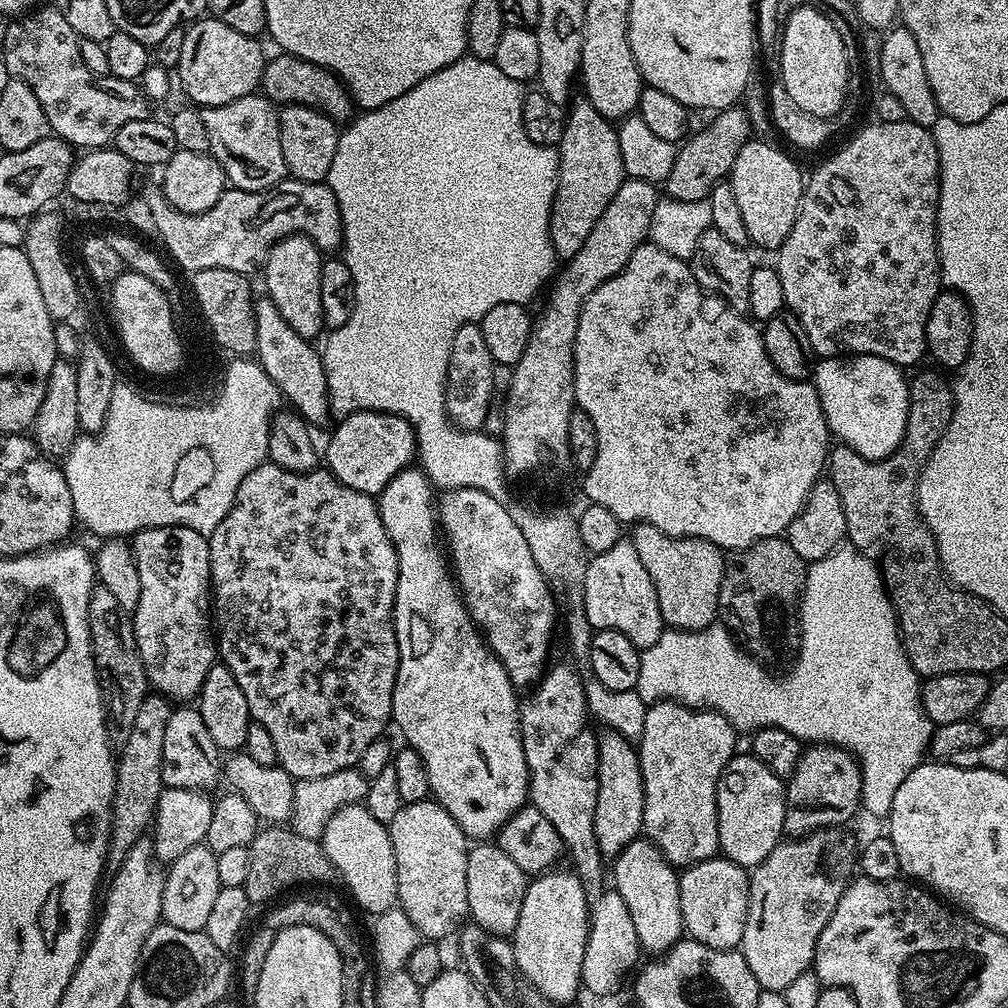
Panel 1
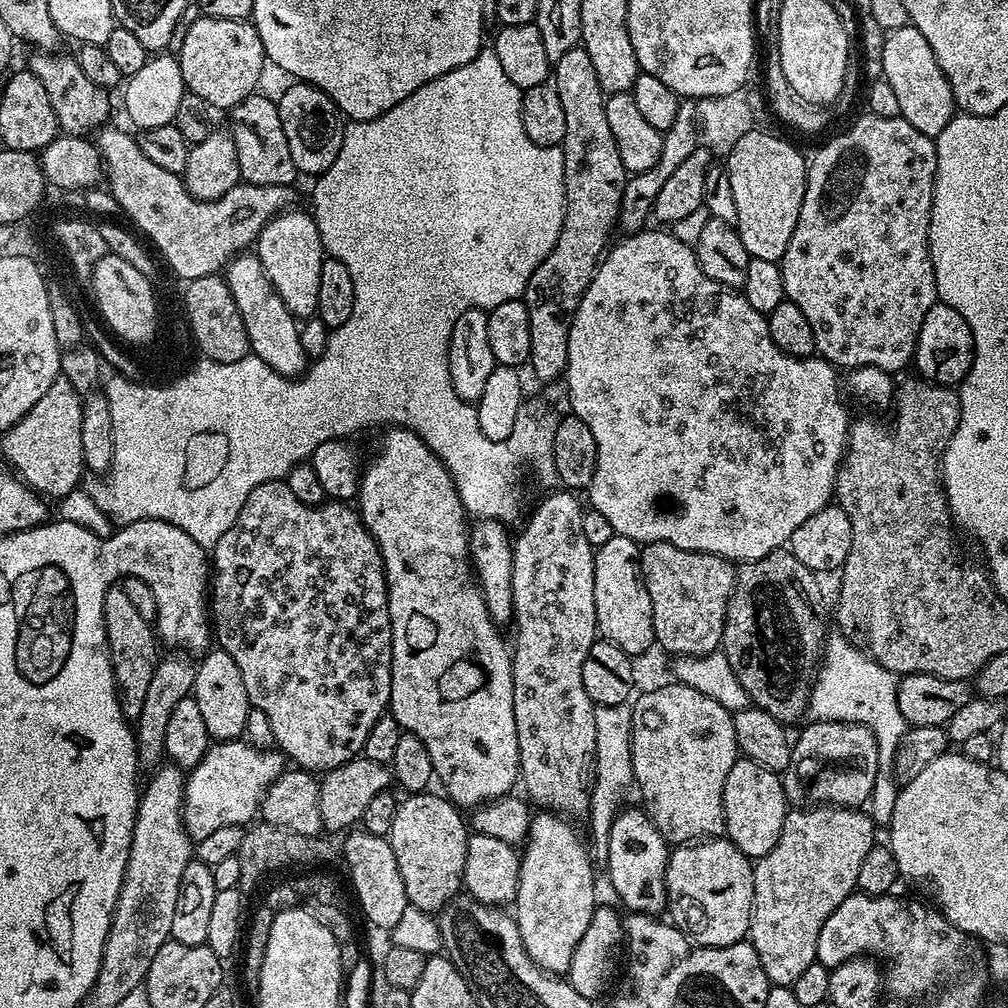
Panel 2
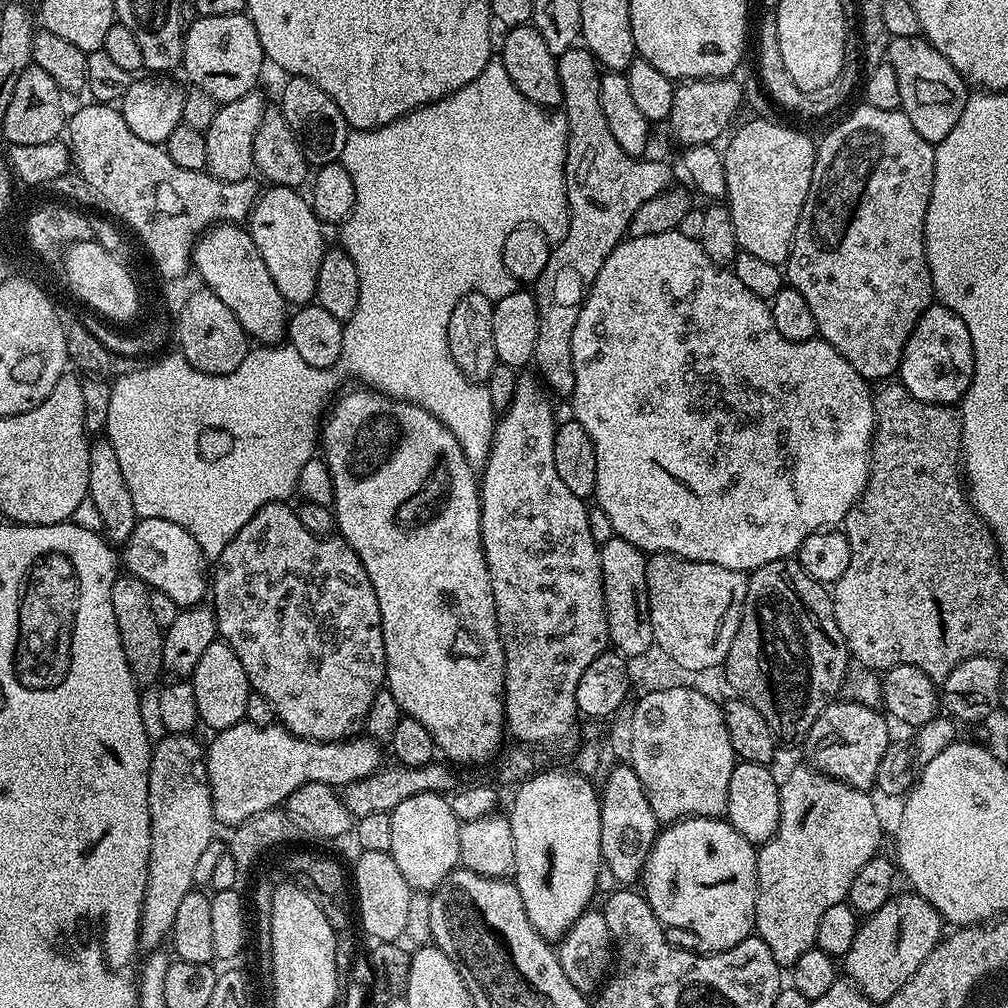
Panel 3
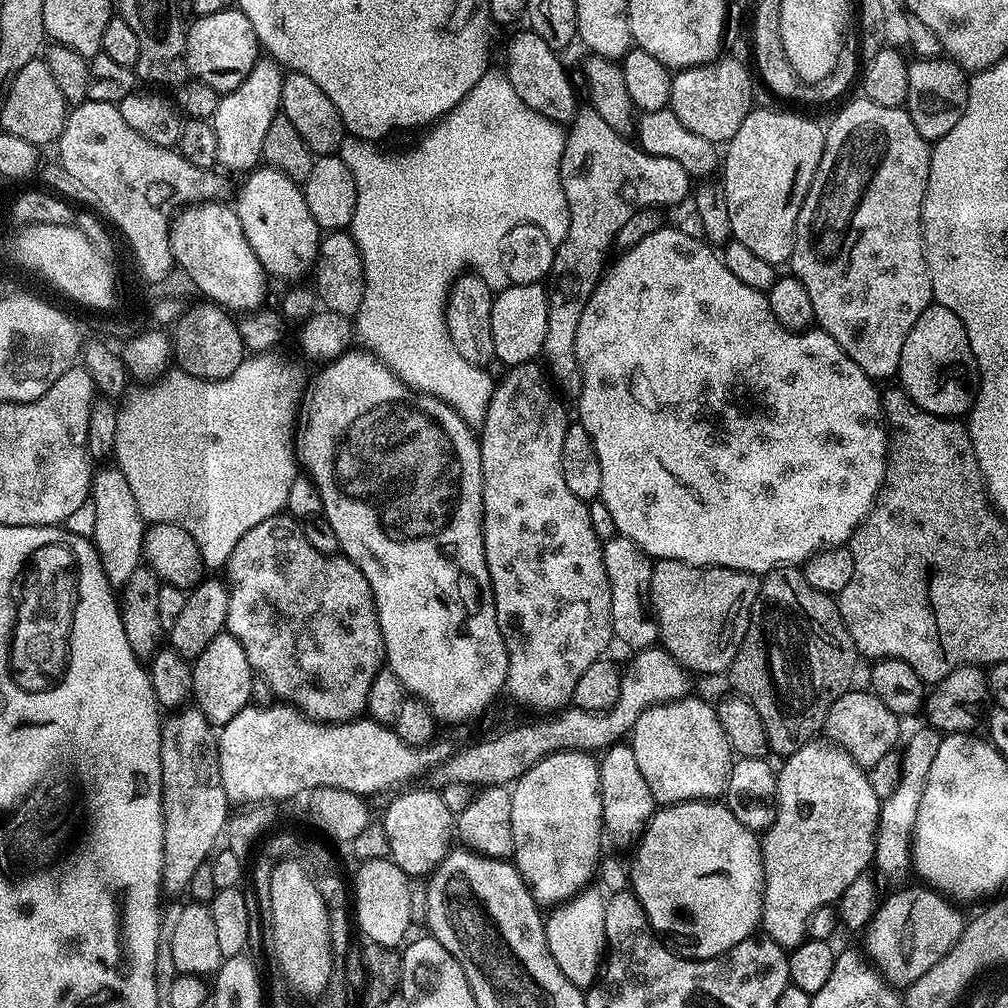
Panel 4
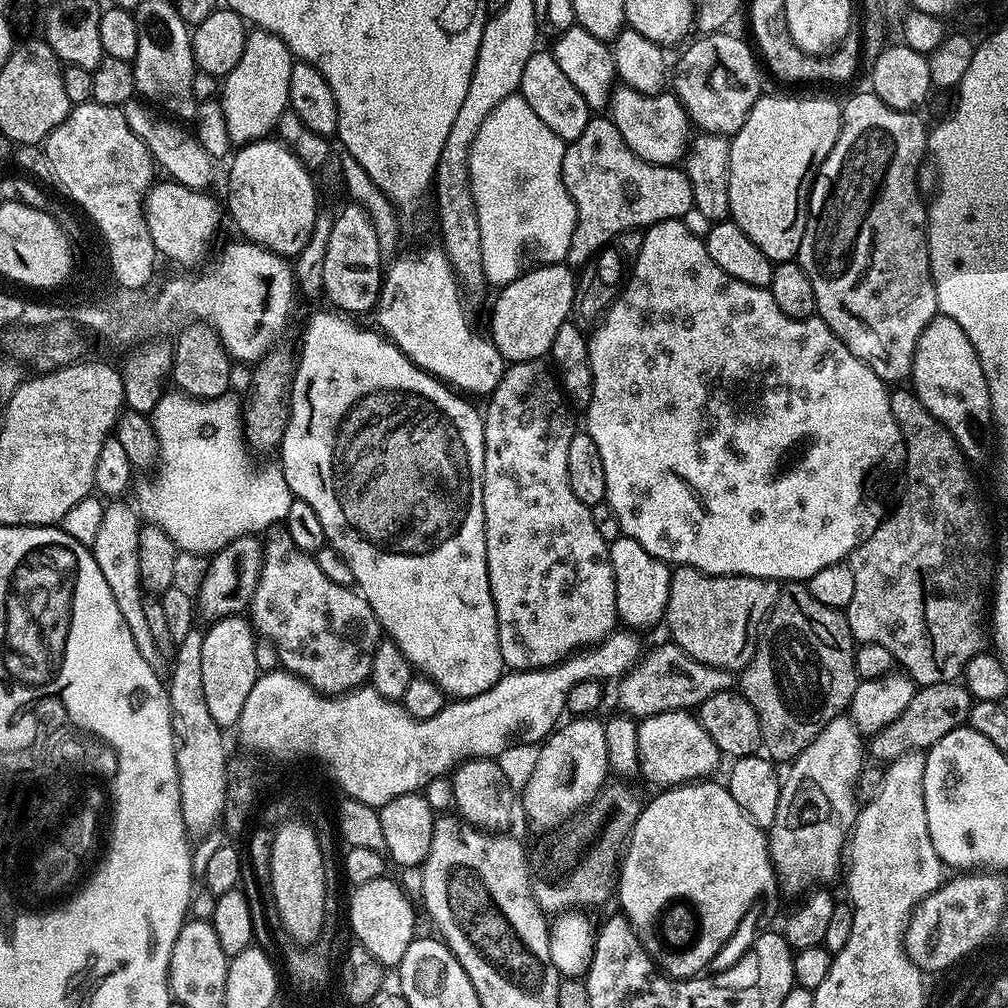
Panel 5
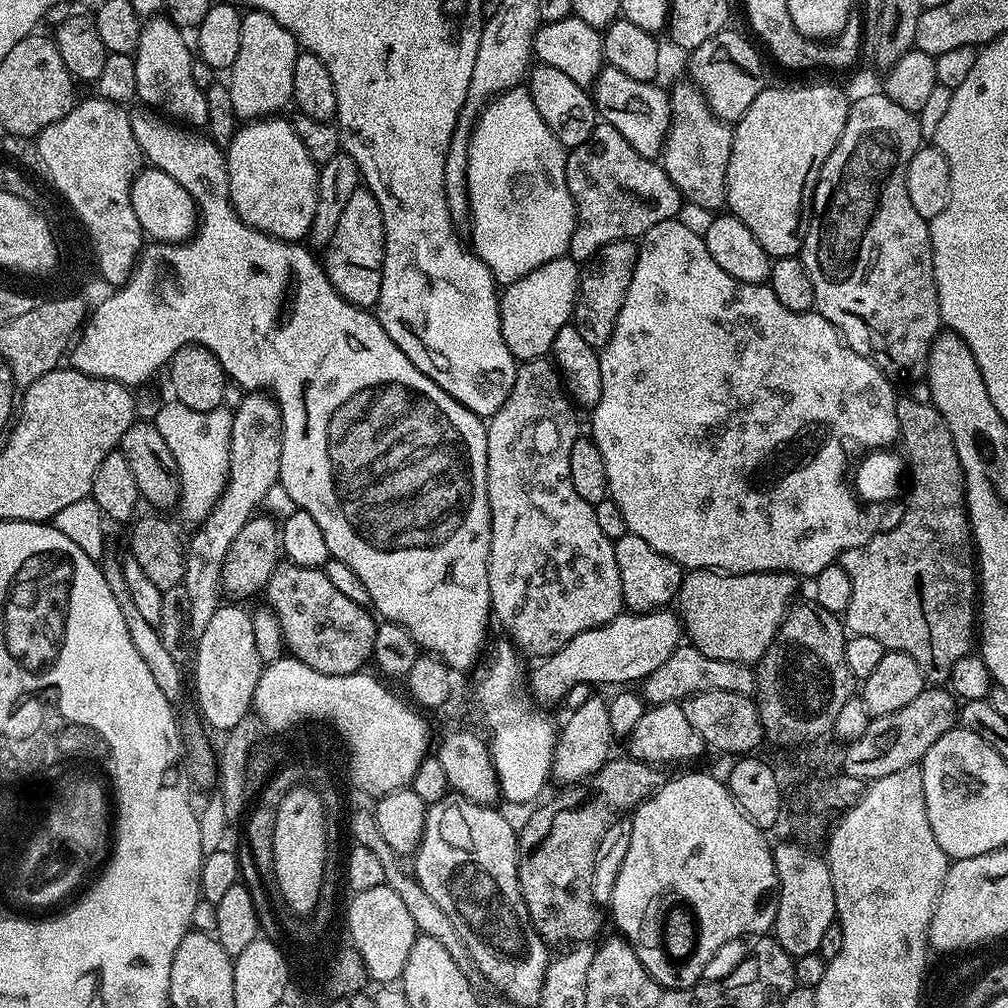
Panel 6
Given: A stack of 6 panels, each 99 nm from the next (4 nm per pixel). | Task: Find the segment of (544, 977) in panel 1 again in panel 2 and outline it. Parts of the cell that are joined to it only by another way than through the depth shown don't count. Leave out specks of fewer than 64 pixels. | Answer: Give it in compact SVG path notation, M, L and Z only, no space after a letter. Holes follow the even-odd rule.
M540 810L532 817L532 824L528 828L528 839L522 848L522 855L520 858L520 877L518 878L518 890L516 891L516 898L514 901L514 915L516 917L516 925L522 934L522 946L526 946L526 954L534 961L539 968L543 968L545 972L553 974L567 973L570 966L571 959L574 955L575 947L578 942L582 941L582 936L586 932L586 928L590 926L591 916L595 913L598 907L598 900L596 900L596 876L592 873L592 864L594 865L593 857L590 855L589 849L580 841L580 836L571 828L569 821L559 814L553 814L547 810Z

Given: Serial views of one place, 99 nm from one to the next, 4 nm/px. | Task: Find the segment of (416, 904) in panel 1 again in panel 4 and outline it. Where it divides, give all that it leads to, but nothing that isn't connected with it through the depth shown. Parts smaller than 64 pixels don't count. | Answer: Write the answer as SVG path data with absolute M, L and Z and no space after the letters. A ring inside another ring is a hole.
M428 788L393 795L382 817L386 842L390 842L389 857L409 878L431 877L454 844L454 814L446 810L439 791Z

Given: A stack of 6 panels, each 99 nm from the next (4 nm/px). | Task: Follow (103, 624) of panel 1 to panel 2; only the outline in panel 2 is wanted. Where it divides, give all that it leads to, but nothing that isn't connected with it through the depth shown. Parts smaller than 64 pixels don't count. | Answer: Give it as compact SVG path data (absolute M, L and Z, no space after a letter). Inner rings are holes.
M113 586L106 590L104 599L104 629L108 639L108 653L116 679L116 690L120 693L120 708L125 717L135 718L140 715L146 690L150 687L150 678L158 663L156 644L158 636L153 625L142 614L138 614L127 597L122 586Z

